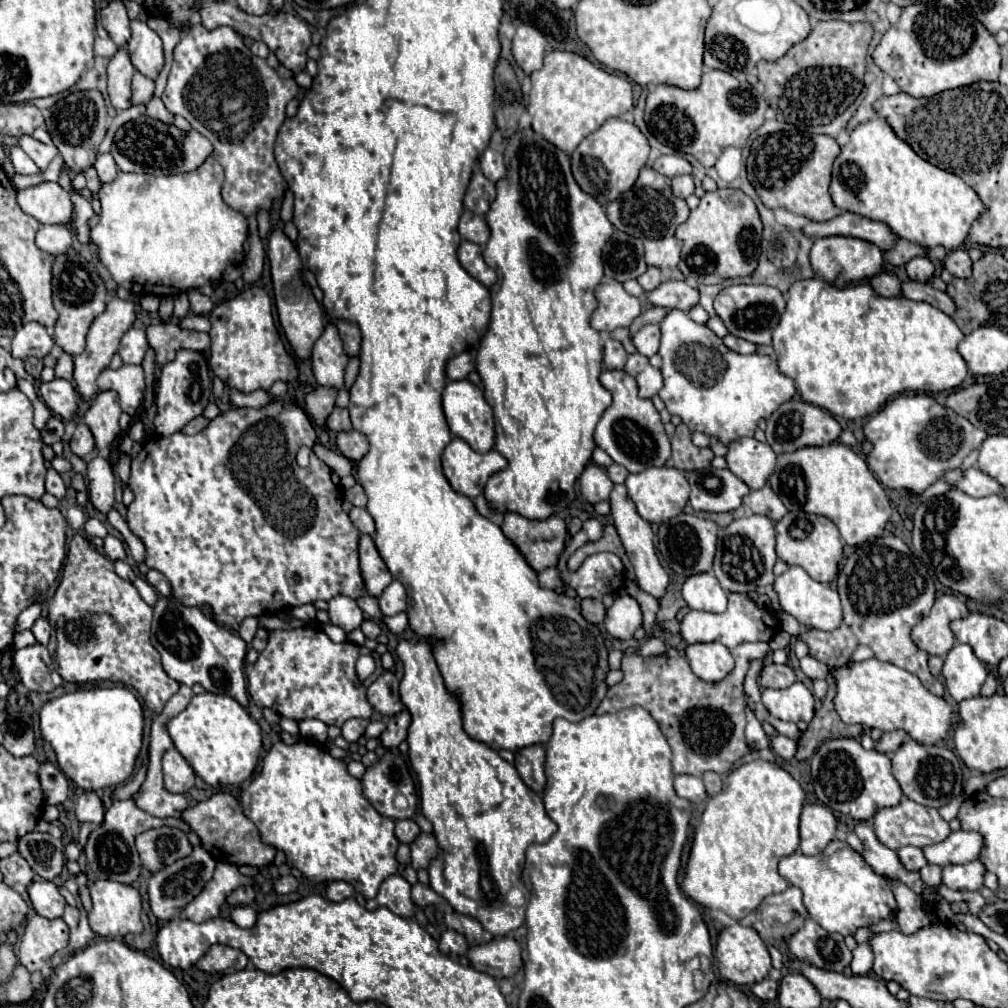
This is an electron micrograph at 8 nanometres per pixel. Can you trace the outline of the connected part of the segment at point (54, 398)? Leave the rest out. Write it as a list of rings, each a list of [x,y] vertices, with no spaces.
[[[54,378],[48,384],[40,384],[40,396],[46,402],[46,406],[66,422],[76,420],[78,412],[78,394],[74,386],[68,380]]]

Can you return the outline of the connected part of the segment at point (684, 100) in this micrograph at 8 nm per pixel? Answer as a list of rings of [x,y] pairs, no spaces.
[[[708,70],[696,90],[682,90],[664,84],[654,86],[646,98],[644,120],[658,142],[674,148],[676,152],[698,158],[708,168],[716,164],[724,148],[746,146],[748,136],[764,124],[766,106],[764,96],[748,82],[740,82],[722,70]]]

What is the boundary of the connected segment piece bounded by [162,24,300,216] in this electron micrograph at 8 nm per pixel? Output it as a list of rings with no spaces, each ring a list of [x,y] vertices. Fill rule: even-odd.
[[[196,24],[188,30],[188,34],[182,34],[180,42],[174,48],[172,68],[162,100],[172,114],[184,116],[194,130],[198,130],[214,144],[212,156],[226,174],[222,184],[222,198],[230,208],[236,208],[238,212],[250,216],[256,214],[258,208],[270,208],[276,198],[284,196],[286,180],[282,178],[274,160],[274,142],[282,122],[286,120],[286,104],[296,98],[298,90],[300,88],[294,78],[280,78],[264,58],[254,56],[234,28],[218,26],[214,30],[206,30],[202,24]]]

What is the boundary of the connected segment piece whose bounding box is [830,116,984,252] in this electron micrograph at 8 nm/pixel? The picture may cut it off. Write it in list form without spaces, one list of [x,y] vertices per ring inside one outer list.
[[[880,116],[852,130],[850,142],[834,162],[830,196],[840,210],[884,222],[898,238],[926,250],[936,246],[956,250],[966,240],[972,222],[984,212],[978,194],[962,178],[916,156]]]

